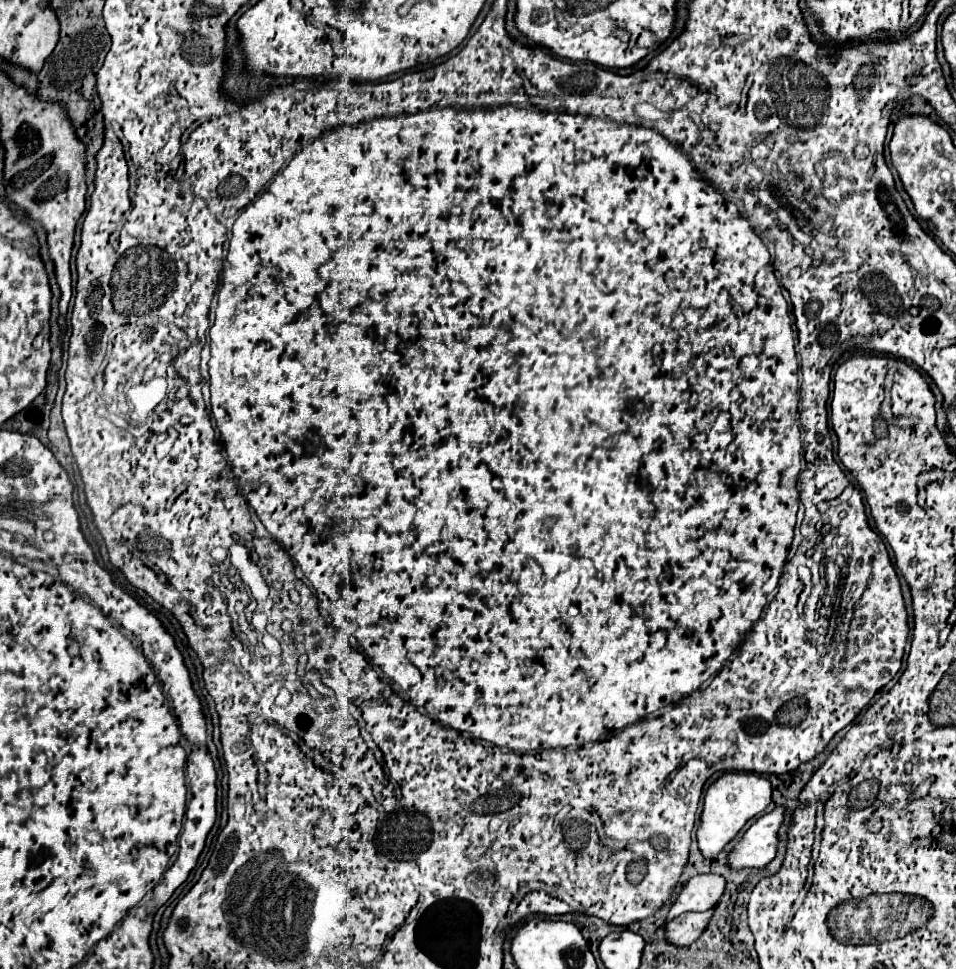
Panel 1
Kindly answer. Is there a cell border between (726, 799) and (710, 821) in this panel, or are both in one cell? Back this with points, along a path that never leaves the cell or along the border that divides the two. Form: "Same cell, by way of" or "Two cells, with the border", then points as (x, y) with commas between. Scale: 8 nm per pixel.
Same cell, by way of (719, 810)

